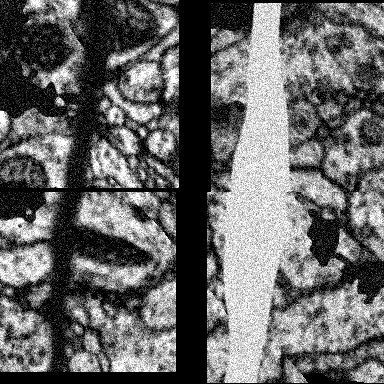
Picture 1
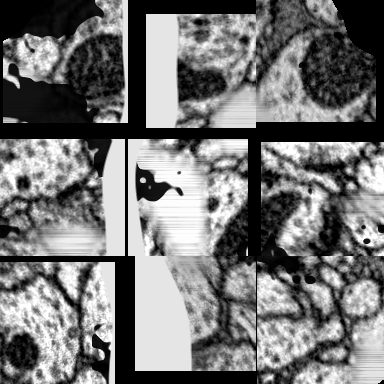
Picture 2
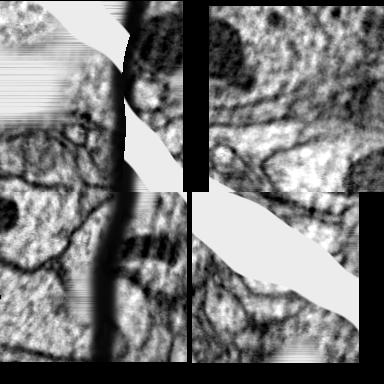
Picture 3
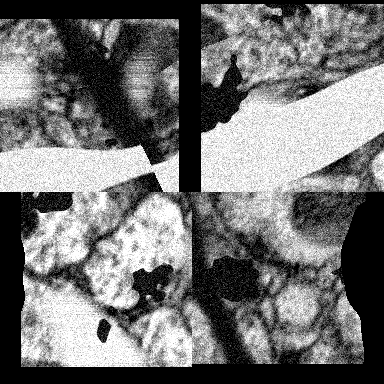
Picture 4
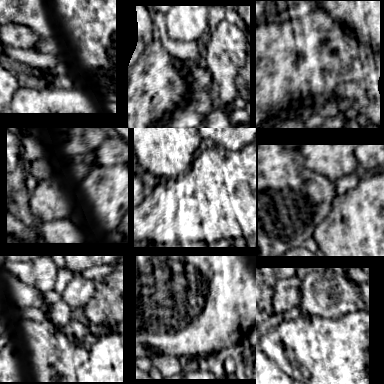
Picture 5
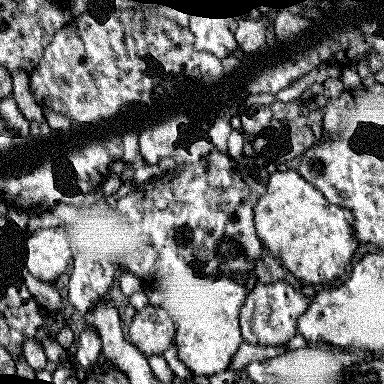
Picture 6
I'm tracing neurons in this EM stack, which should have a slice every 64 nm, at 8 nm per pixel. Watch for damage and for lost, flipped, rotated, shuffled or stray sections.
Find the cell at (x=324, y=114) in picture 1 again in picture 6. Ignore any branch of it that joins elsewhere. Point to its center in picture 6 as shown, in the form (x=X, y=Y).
(x=333, y=88)

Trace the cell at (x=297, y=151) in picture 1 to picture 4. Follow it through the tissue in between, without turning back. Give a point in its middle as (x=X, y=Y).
(x=60, y=130)

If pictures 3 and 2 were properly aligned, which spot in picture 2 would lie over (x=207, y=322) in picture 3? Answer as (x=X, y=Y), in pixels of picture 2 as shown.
(x=368, y=253)

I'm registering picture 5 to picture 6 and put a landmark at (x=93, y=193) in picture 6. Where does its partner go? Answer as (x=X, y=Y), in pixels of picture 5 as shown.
(x=240, y=340)

